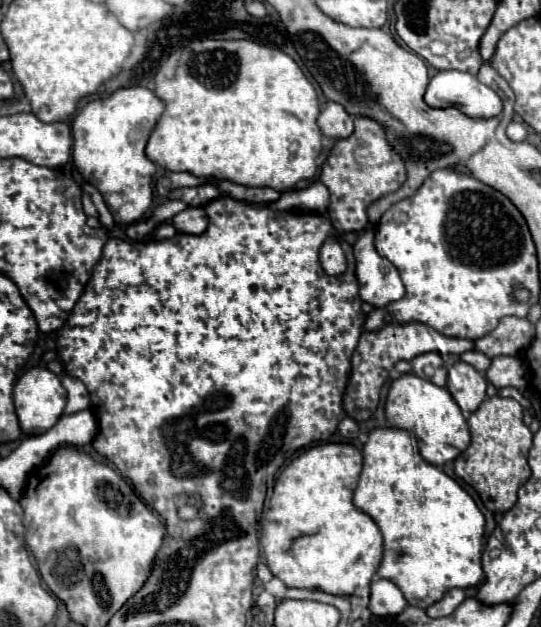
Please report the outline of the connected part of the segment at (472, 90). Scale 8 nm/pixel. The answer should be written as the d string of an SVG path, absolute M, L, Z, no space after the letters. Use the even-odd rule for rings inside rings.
M439 71L427 87L425 101L429 107L455 105L469 117L495 117L503 111L501 97L475 75L465 71Z

